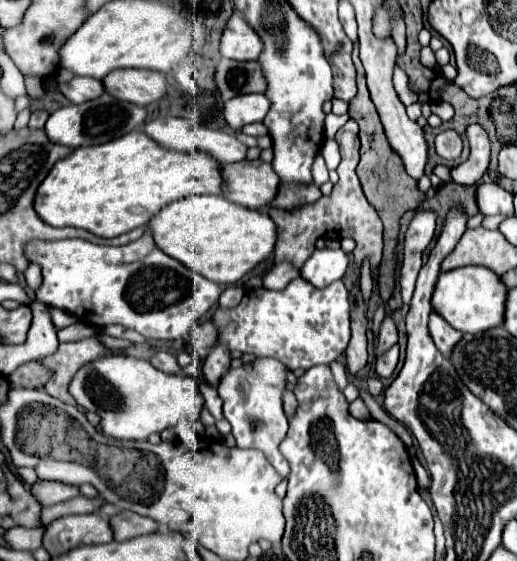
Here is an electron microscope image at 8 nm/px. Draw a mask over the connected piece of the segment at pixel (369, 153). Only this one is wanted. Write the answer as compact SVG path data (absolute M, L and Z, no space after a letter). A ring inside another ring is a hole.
M354 43L354 65L358 71L358 95L350 101L348 107L348 115L360 125L360 163L358 163L358 177L364 189L364 195L368 199L368 203L378 211L380 219L384 226L383 231L383 253L380 264L379 292L383 303L387 304L392 296L395 287L395 276L397 271L396 247L398 247L398 233L400 233L400 217L408 211L408 209L416 209L422 201L424 195L418 191L416 187L416 179L412 179L406 171L404 165L400 161L400 157L390 149L386 137L384 137L384 129L382 123L378 119L376 107L370 99L368 87L366 87L366 77L364 77L364 67L362 61L358 61L358 43Z

